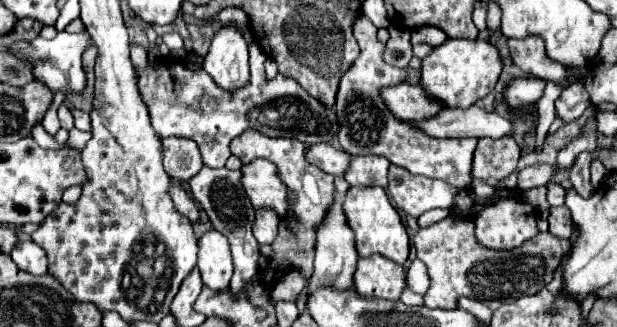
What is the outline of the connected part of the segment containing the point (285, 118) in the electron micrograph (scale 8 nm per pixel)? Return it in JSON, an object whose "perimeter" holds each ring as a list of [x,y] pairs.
{"perimeter":[[[258,44],[250,46],[250,82],[236,90],[224,92],[214,84],[208,72],[202,68],[188,68],[184,62],[164,62],[160,70],[148,66],[144,72],[136,72],[138,88],[150,110],[150,120],[161,138],[184,136],[198,144],[202,160],[210,168],[222,168],[230,158],[230,140],[248,128],[256,128],[266,136],[298,138],[304,144],[330,142],[334,138],[334,124],[338,116],[334,108],[322,106],[314,100],[296,80],[282,74],[268,80],[264,72],[266,54]]]}

